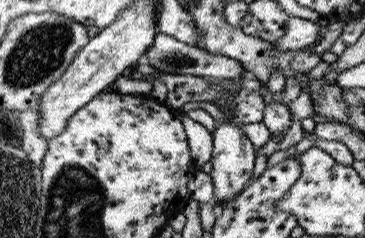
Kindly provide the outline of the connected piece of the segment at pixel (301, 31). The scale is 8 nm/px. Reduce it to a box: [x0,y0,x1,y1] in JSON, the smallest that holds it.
[271,17,321,52]

